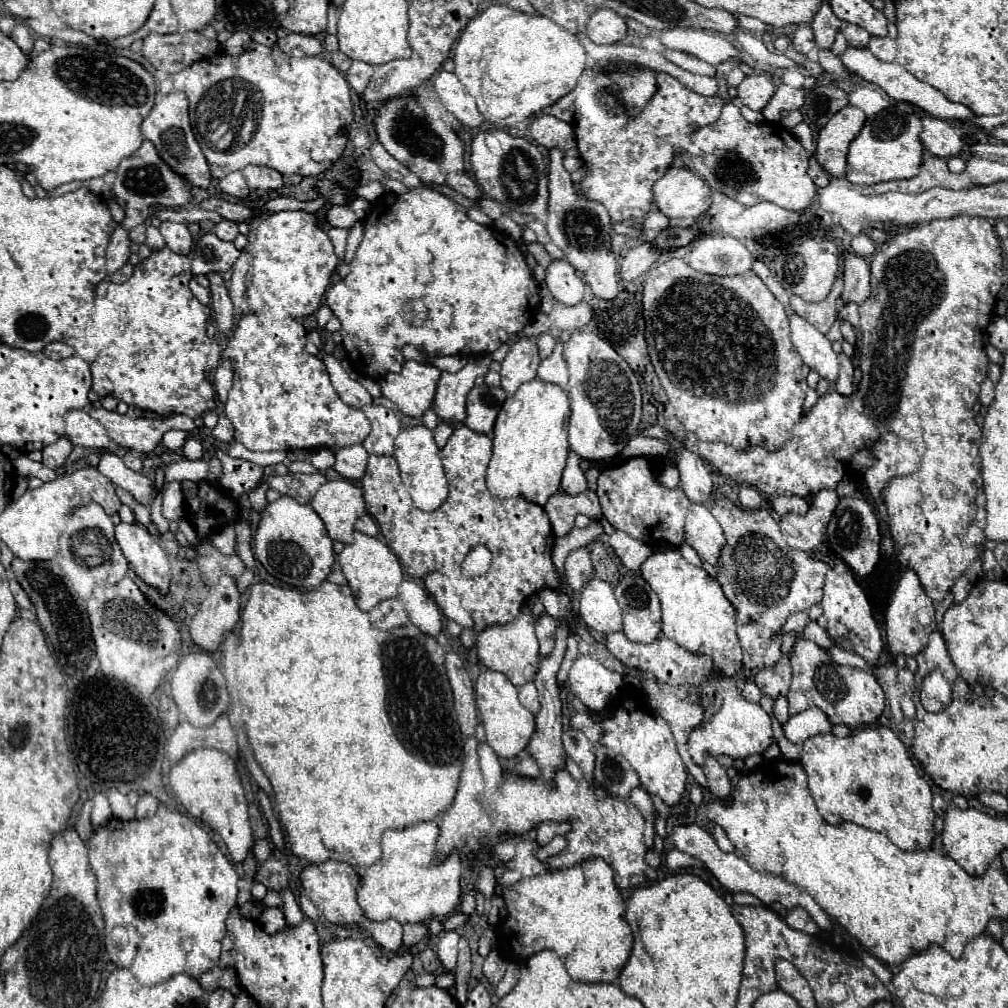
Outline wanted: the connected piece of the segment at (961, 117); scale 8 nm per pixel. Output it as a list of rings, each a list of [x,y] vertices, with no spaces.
[[[848,48],[844,54],[842,54],[842,62],[844,66],[850,70],[850,72],[856,72],[858,76],[862,76],[864,80],[868,82],[874,82],[876,86],[880,86],[888,96],[892,96],[894,100],[906,100],[906,102],[912,102],[916,106],[920,106],[924,112],[936,116],[936,118],[942,118],[942,120],[959,120],[960,122],[967,123],[968,125],[978,126],[984,132],[989,134],[993,129],[992,120],[987,116],[976,116],[968,106],[964,104],[958,104],[958,102],[952,102],[948,100],[940,90],[932,88],[930,84],[918,80],[916,76],[912,76],[904,66],[896,64],[896,62],[882,62],[878,60],[868,48]]]

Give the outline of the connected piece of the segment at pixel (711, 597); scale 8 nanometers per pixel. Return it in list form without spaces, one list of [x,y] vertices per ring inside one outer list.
[[[664,550],[664,552],[652,552],[652,556],[642,564],[640,576],[652,586],[652,590],[658,594],[660,604],[662,604],[662,634],[674,642],[678,642],[682,648],[690,652],[700,652],[712,658],[714,662],[714,672],[716,674],[726,674],[734,676],[738,668],[742,666],[742,646],[736,636],[736,610],[732,602],[724,596],[722,586],[718,584],[716,578],[708,576],[704,568],[696,568],[688,564],[678,550]]]

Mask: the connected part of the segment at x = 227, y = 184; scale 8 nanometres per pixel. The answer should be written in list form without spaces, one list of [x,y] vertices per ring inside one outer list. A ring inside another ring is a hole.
[[[230,172],[220,180],[222,192],[236,196],[236,198],[246,198],[250,194],[250,188],[246,186],[246,178],[242,178],[242,172]]]

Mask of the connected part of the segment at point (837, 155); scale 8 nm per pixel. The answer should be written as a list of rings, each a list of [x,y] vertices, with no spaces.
[[[846,106],[822,126],[816,142],[816,160],[830,176],[844,176],[850,142],[858,136],[866,122],[866,114],[856,106]]]

